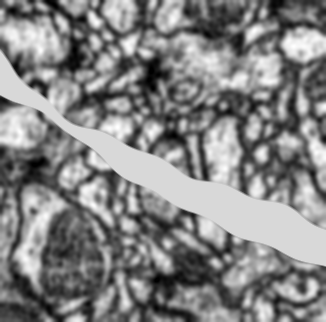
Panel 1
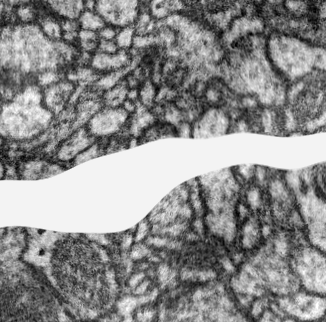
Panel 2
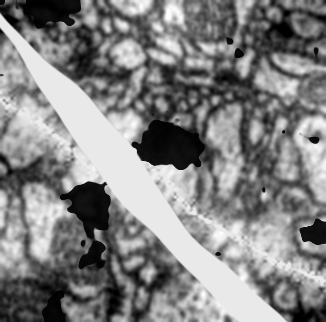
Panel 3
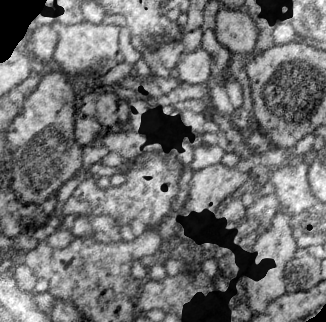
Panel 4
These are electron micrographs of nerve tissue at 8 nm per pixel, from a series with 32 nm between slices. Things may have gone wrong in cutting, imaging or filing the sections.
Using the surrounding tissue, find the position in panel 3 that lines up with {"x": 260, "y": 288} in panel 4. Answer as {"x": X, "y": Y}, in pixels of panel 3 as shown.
{"x": 322, "y": 175}

